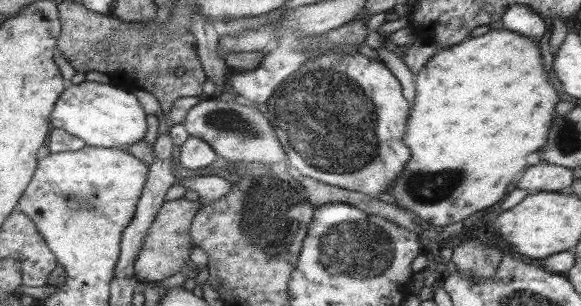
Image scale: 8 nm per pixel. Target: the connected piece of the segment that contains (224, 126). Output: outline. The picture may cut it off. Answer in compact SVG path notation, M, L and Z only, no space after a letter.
M213 97L194 105L181 123L188 136L202 138L204 142L212 147L218 158L222 157L230 164L236 164L238 161L242 161L242 163L274 163L286 160L286 154L284 154L284 150L282 150L282 146L280 146L280 142L268 119L258 112L254 104L231 98Z

